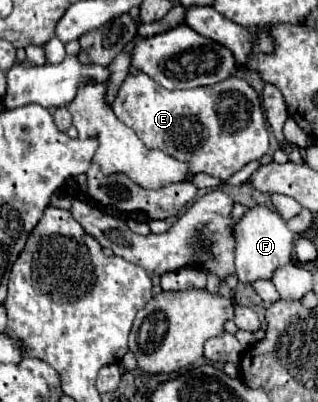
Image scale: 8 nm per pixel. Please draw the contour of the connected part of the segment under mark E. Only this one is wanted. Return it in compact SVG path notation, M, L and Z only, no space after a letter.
M145 73L127 75L127 79L119 87L117 97L113 101L113 111L127 127L131 127L139 135L139 139L147 147L163 149L165 153L183 157L183 161L191 161L193 175L209 173L219 179L229 179L249 161L261 159L261 155L265 155L269 149L269 133L265 129L265 117L259 105L259 97L251 85L247 85L243 79L235 75L227 77L221 83L215 83L213 87L175 89L175 91L163 89L159 83L155 83Z

